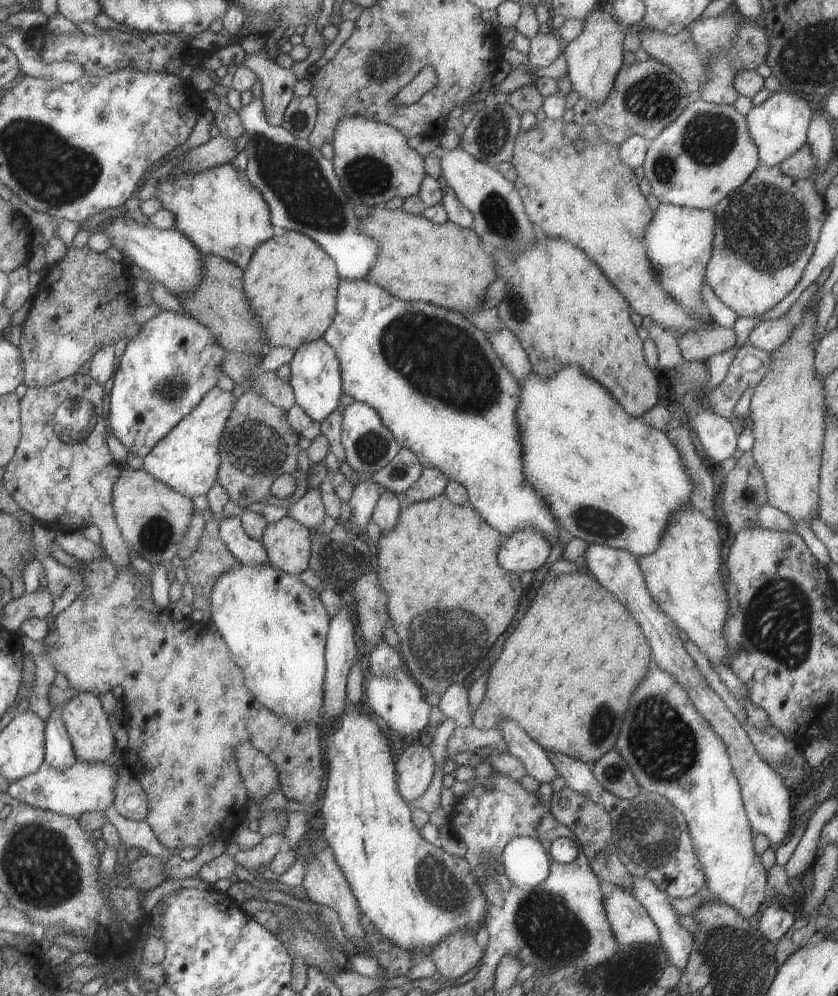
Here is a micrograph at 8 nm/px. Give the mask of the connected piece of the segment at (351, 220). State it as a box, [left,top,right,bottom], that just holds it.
[238,97,378,279]

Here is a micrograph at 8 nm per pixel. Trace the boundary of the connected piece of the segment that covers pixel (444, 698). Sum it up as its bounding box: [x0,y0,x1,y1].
[438,682,472,727]

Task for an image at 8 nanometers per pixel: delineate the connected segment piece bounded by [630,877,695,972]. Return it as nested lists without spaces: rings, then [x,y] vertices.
[[[632,877],[630,891],[655,923],[668,961],[682,972],[695,940],[693,934],[681,926],[680,915],[671,907],[668,894],[645,877]]]

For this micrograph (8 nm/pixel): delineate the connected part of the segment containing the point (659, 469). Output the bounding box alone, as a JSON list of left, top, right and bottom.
[514,364,692,558]

